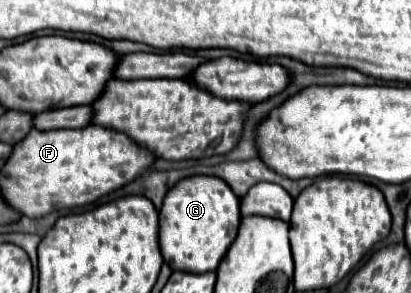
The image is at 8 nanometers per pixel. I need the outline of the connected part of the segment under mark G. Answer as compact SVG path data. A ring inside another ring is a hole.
M193 175L181 179L163 201L159 211L159 245L165 263L177 271L189 273L207 273L215 271L229 245L237 237L237 229L241 223L239 199L223 183L223 179L215 179L209 175Z

